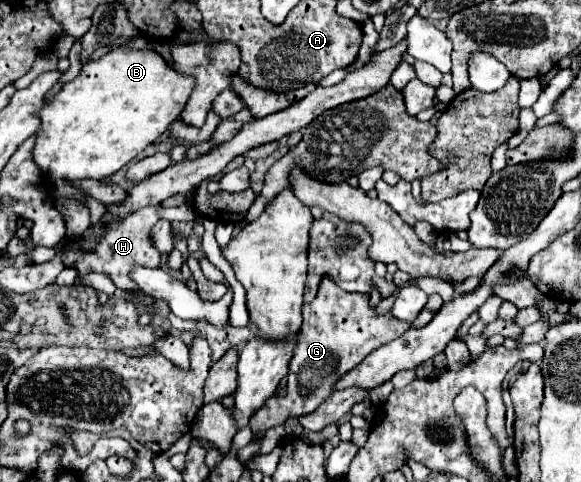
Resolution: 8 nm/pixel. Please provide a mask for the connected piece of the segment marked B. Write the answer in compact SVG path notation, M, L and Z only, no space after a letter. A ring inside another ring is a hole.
M116 48L102 58L84 64L72 82L66 82L54 98L42 104L38 112L40 128L34 134L34 162L44 174L54 178L100 180L104 176L112 176L170 128L186 106L192 88L194 78L174 72L158 52Z

